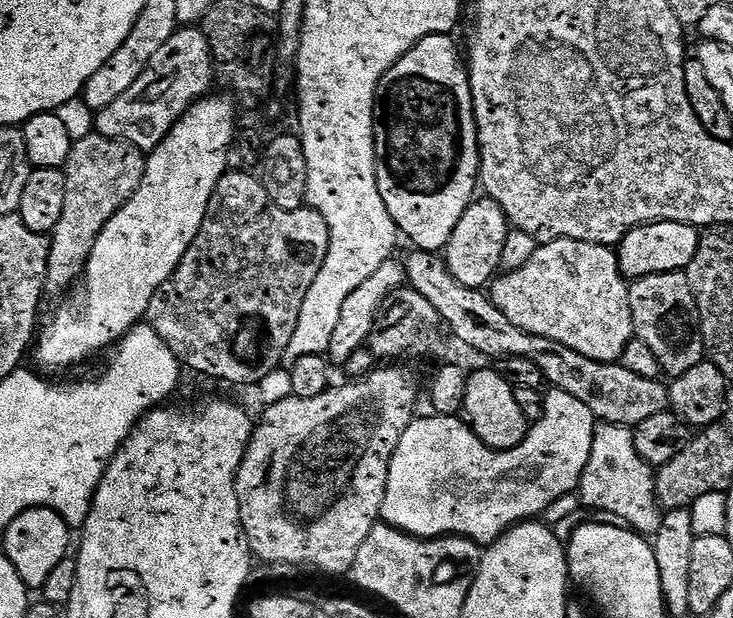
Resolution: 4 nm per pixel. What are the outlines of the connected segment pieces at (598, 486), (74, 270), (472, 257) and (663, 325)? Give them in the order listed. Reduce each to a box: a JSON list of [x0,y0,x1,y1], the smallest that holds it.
[[578,423,662,538],[46,134,146,288],[448,198,509,285],[628,271,706,378]]

